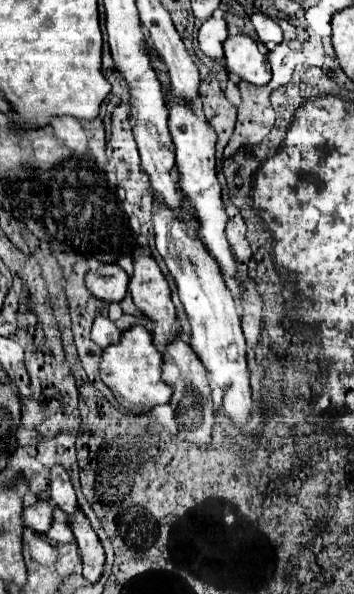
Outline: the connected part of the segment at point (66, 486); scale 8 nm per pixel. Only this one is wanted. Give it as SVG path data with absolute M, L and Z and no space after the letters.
M52 468L50 470L50 498L68 516L78 508L76 494L74 494L74 488L72 488L72 482L70 482L66 468Z

